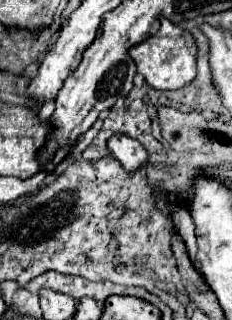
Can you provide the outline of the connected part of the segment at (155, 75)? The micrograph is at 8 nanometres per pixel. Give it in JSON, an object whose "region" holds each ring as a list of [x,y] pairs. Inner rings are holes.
{"region":[[[163,19],[161,29],[155,35],[129,49],[129,55],[135,59],[137,71],[145,77],[147,85],[151,85],[153,89],[181,89],[197,77],[197,45],[191,35],[189,47],[187,37],[189,35],[181,27]]]}

